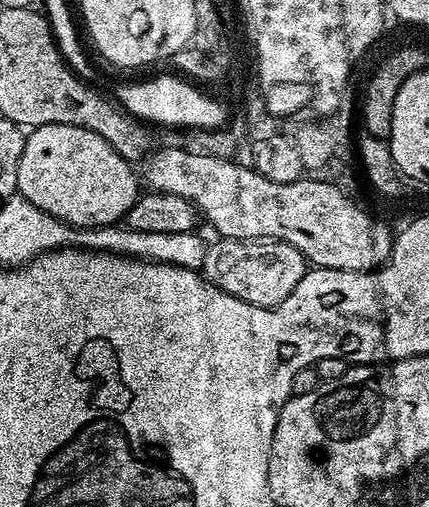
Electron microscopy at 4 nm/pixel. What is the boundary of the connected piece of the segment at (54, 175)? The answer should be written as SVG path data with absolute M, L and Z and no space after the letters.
M38 125L25 139L23 155L19 161L17 193L28 199L31 203L35 203L35 207L39 207L39 211L47 211L47 215L59 219L63 224L73 229L104 229L107 225L117 225L118 223L124 222L125 216L129 214L131 207L137 202L139 196L137 181L139 185L139 177L138 174L137 177L133 174L133 169L134 166L126 161L123 155L119 155L112 149L102 137L95 135L95 131L84 129L83 127L71 127L70 125Z

